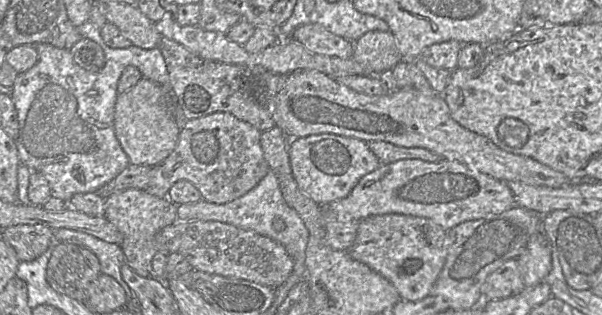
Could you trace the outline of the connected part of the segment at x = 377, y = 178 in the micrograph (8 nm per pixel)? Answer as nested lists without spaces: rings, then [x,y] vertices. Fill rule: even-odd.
[[[404,159],[387,165],[380,165],[373,172],[363,176],[350,194],[324,207],[341,222],[361,221],[369,216],[402,214],[429,218],[446,230],[468,221],[502,213],[516,205],[507,183],[456,162],[441,159],[437,163],[419,159]]]

